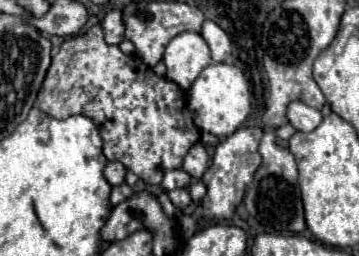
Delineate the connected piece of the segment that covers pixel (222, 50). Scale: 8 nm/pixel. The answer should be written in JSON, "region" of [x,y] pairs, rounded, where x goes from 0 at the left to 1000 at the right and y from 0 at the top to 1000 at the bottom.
{"region":[[[568,82],[557,137],[568,145],[568,160],[579,168],[579,184],[591,199],[591,238],[618,246],[618,238],[641,230],[646,160],[618,105],[607,105],[596,82]]]}

